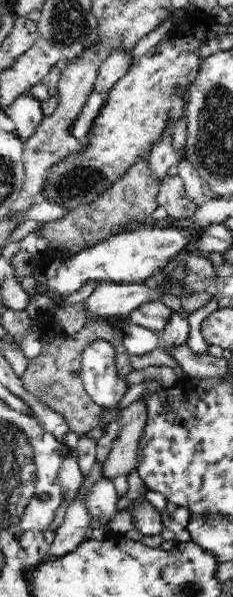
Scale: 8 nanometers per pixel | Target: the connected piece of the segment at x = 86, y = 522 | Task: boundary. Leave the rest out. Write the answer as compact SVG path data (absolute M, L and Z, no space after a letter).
M96 462L90 473L84 477L80 485L79 495L71 501L64 517L64 523L55 530L55 538L50 546L49 557L62 558L70 551L76 551L76 547L84 541L90 531L91 516L86 510L86 492L89 487L96 483L96 480L102 476L102 463Z

